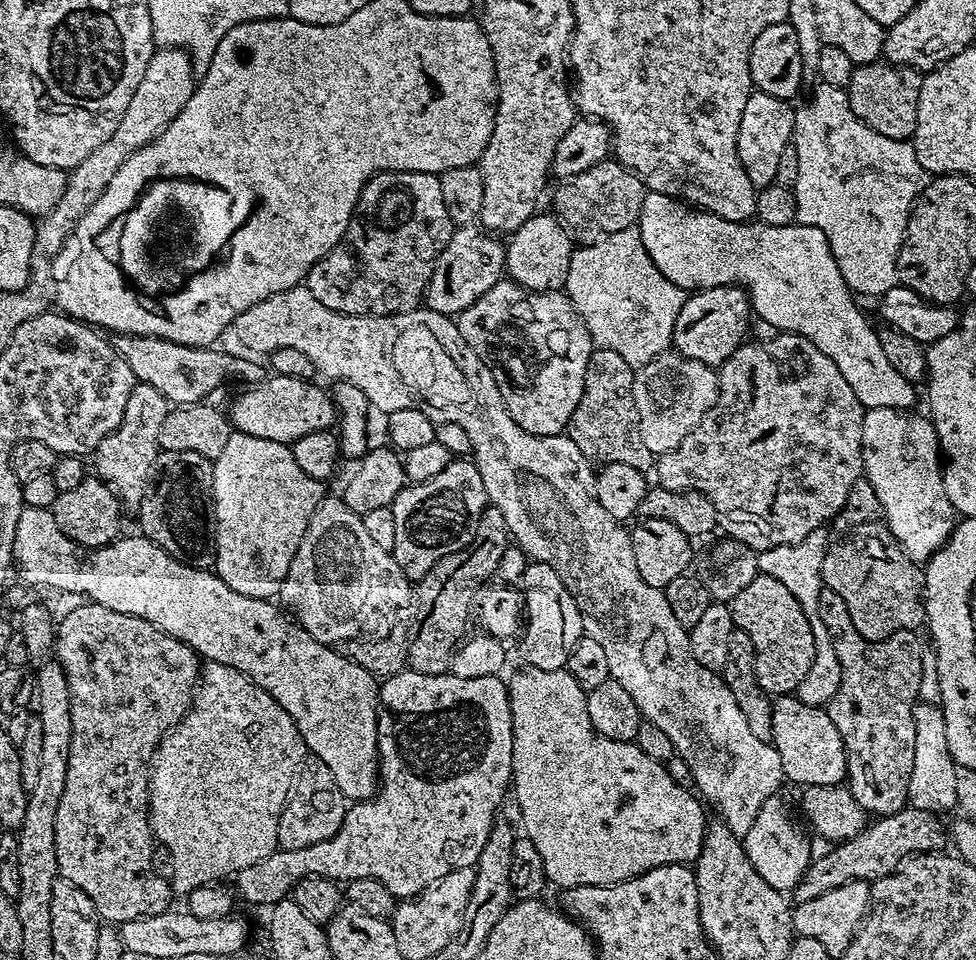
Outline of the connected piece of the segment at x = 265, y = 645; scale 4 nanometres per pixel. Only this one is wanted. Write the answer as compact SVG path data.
M26 506L14 533L14 564L24 575L25 585L41 584L44 588L73 592L80 596L76 598L87 598L110 610L118 610L118 614L134 614L190 645L205 661L222 662L246 674L259 688L266 690L266 694L270 694L286 714L290 714L298 726L305 749L330 766L330 774L334 774L334 782L338 782L338 790L342 790L345 800L371 800L376 795L380 779L380 738L376 734L377 677L350 662L335 647L318 642L271 599L259 600L238 594L230 590L215 571L186 566L166 554L166 550L159 548L153 540L147 540L143 534L135 535L117 538L106 548L84 548L56 525L54 514L49 509Z

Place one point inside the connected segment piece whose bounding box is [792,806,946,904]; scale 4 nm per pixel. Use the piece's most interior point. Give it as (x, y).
(888, 842)

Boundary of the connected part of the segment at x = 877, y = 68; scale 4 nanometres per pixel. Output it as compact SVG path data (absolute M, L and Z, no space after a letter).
M877 62L853 67L847 86L850 110L866 126L878 130L887 138L911 141L918 126L918 98L922 94L924 76L914 68L902 68L899 64Z

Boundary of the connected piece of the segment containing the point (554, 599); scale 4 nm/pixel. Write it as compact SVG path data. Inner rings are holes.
M539 562L527 565L522 577L522 591L526 609L524 636L524 661L530 668L558 670L567 665L572 651L585 635L579 606L562 578L550 566Z

